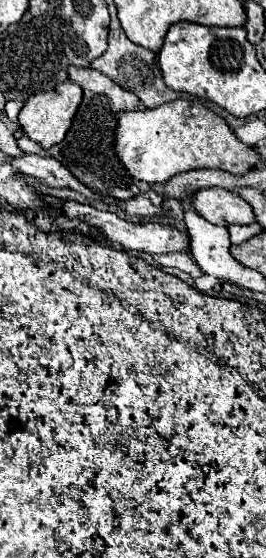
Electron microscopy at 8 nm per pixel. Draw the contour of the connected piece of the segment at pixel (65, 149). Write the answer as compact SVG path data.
M69 68L69 80L73 80L75 84L79 84L83 88L83 100L79 104L73 126L69 128L65 140L49 150L43 150L37 142L33 142L29 136L23 134L17 140L17 146L29 154L41 154L41 156L47 154L47 156L57 158L85 186L93 188L95 192L99 192L103 196L113 196L113 198L135 196L139 192L139 188L135 186L131 174L127 172L127 168L119 162L119 158L115 154L115 130L117 130L117 114L121 110L137 110L141 104L139 98L133 92L123 90L111 78L107 78L105 74L101 74L93 68L87 68L87 70Z

